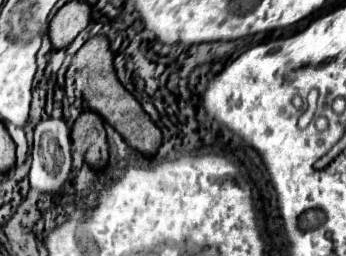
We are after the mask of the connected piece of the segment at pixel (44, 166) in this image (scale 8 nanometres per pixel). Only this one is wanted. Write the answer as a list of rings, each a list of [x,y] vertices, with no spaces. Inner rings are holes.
[[[48,118],[34,130],[30,186],[48,194],[58,192],[70,172],[70,128],[62,118]]]

